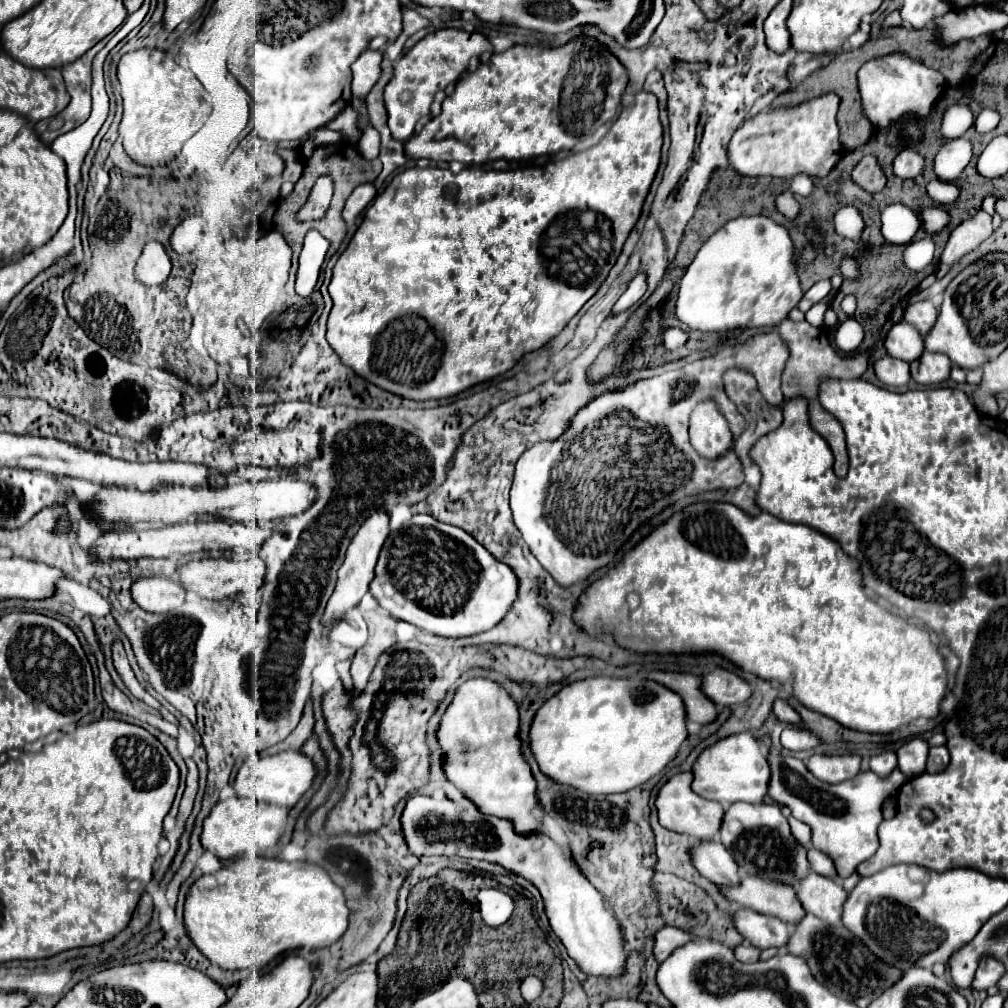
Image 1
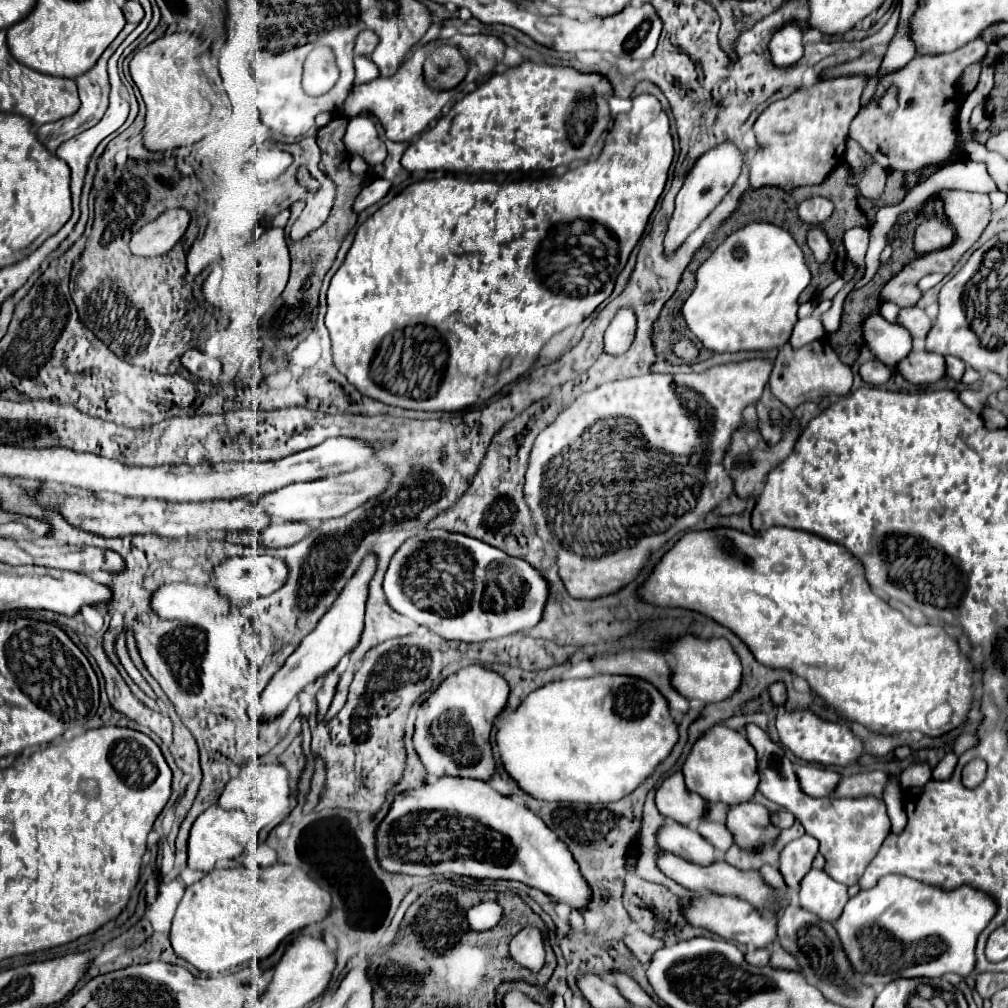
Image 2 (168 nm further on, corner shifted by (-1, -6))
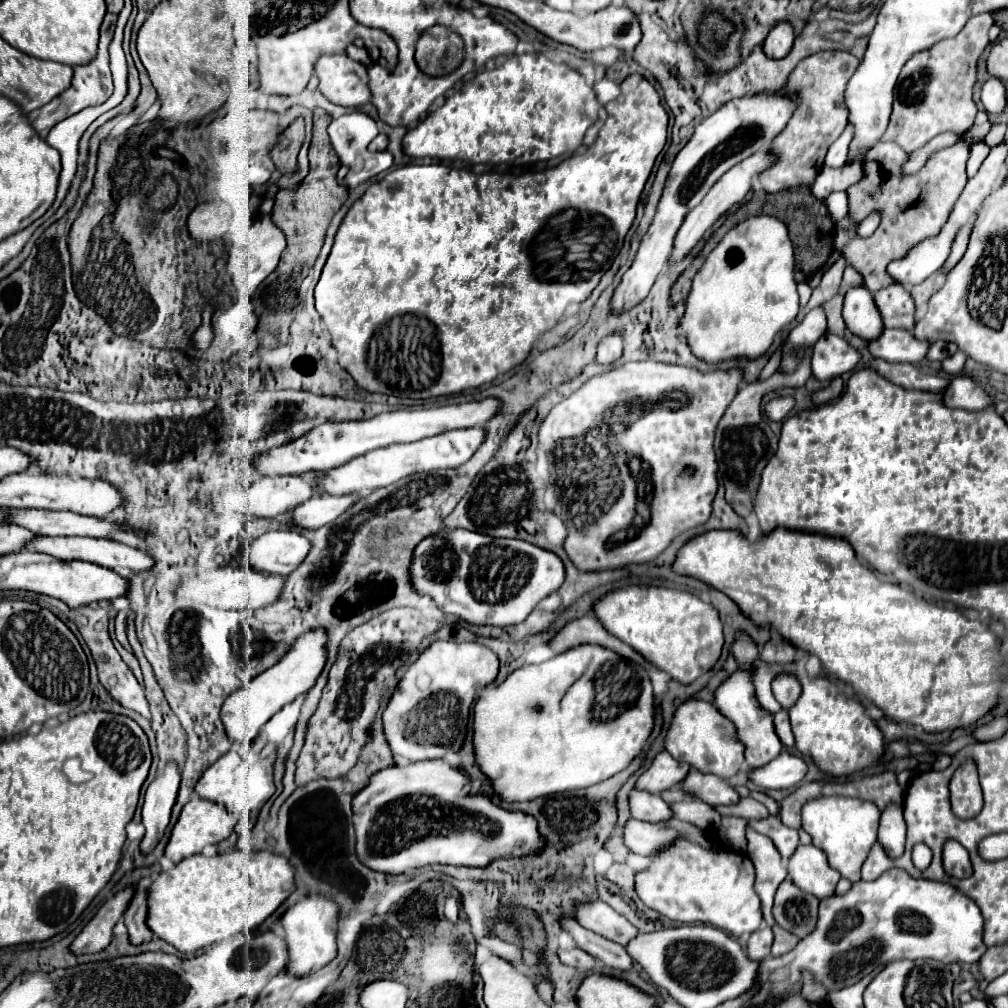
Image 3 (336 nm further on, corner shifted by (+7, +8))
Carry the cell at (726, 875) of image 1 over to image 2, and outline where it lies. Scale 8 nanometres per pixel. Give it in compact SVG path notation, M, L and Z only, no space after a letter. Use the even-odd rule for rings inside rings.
M666 820L656 832L656 842L662 850L688 858L702 866L708 866L716 860L714 846L706 842L696 828L680 826L678 822Z

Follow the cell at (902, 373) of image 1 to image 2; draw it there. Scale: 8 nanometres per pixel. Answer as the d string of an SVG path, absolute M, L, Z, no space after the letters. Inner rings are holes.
M872 360L872 362L864 362L858 370L860 378L866 382L866 384L874 384L874 386L880 386L884 384L888 378L890 378L890 368L884 366L880 360Z

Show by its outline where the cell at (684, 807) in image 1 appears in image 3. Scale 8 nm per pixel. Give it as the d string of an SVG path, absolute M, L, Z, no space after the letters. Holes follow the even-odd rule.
M662 750L652 766L638 778L636 788L638 790L646 790L650 794L660 794L664 790L672 790L678 784L684 782L686 774L688 774L688 764L680 764L678 760L672 760L672 756Z

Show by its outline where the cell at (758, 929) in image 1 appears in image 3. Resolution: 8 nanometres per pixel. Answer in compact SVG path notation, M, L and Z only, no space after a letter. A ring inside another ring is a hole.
M678 840L664 854L656 854L648 872L638 874L636 892L646 906L674 922L704 922L732 936L752 934L762 922L760 900L752 888L752 862L746 854L724 848L704 850L698 844Z

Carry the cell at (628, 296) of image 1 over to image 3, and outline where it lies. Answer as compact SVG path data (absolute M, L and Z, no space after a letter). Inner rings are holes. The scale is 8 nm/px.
M608 334L598 344L596 360L600 364L612 364L622 354L622 334Z

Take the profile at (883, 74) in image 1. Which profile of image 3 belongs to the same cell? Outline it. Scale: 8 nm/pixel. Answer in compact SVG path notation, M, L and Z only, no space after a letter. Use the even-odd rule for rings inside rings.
M992 14L974 16L960 30L960 34L934 44L930 50L918 52L908 60L908 64L904 64L896 84L896 100L890 124L880 138L882 142L894 142L904 152L912 152L938 134L962 134L966 128L972 126L976 116L976 104L972 102L976 64L984 48L988 46L988 30L992 24ZM932 106L936 106L936 118L932 116Z

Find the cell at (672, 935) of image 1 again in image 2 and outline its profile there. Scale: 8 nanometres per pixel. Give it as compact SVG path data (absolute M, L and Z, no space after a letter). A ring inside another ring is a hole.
M634 930L634 932L628 932L626 936L624 936L624 944L628 946L628 950L646 966L648 962L650 962L650 958L652 958L652 954L658 950L658 948L662 948L664 944L662 944L662 940L658 940L658 938L652 938L652 936L648 936L648 934L644 934L642 930Z

